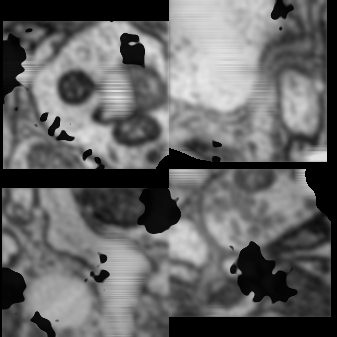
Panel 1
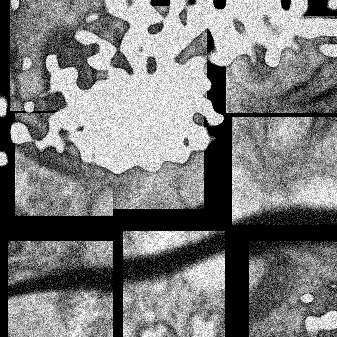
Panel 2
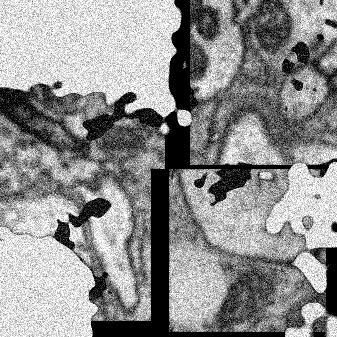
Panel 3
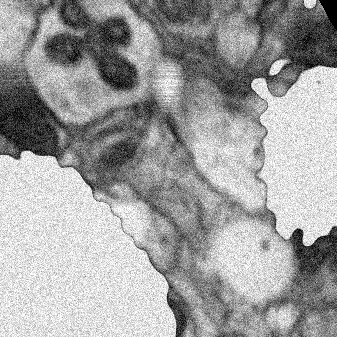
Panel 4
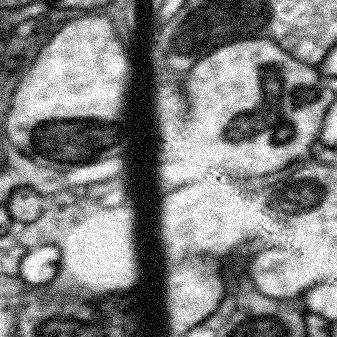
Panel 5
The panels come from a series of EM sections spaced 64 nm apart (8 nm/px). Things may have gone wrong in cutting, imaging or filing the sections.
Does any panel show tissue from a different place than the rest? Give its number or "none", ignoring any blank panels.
none

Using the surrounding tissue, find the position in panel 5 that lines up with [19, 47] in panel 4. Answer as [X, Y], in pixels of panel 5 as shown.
[277, 38]

